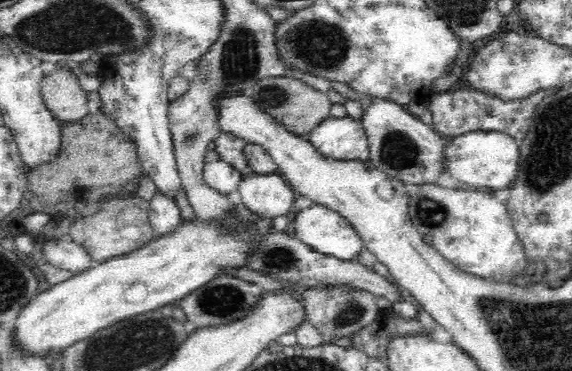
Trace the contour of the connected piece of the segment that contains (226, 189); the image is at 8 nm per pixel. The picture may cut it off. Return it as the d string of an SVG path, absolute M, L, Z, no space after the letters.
M215 150L206 152L202 168L202 181L213 191L225 195L239 187L240 181L247 175L246 171L234 169L233 164L225 163Z

